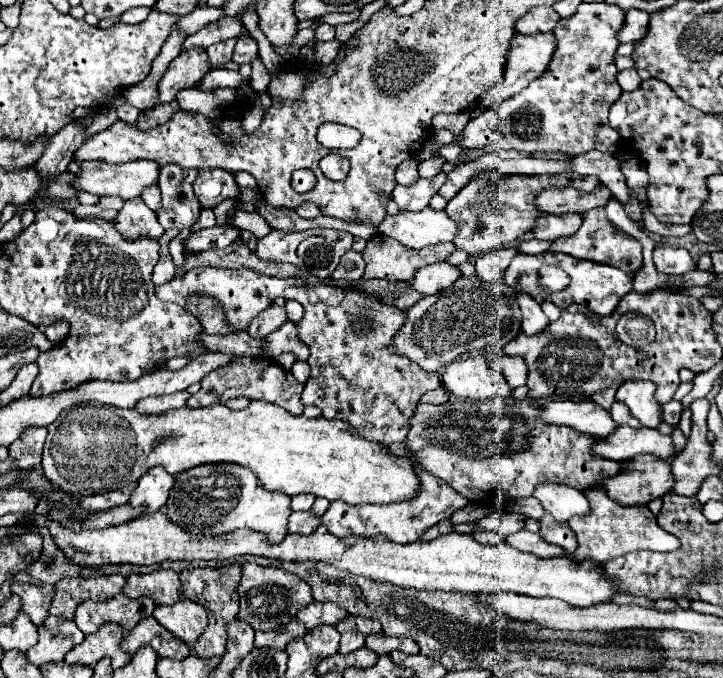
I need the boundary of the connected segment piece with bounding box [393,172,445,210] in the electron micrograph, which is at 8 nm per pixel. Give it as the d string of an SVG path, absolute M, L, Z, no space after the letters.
M441 172L431 180L421 178L413 186L397 186L393 190L393 200L401 210L423 210L425 206L429 206L431 196L437 194L443 182L445 182L445 174Z

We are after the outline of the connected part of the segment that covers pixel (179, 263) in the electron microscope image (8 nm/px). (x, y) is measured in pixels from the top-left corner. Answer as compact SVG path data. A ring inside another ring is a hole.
M184 228L180 231L180 233L169 243L169 251L172 256L172 260L176 267L175 277L181 277L184 275L184 272L182 270L183 262L184 262L184 256L183 256L183 240L187 238L189 235L189 232L191 232L191 228Z

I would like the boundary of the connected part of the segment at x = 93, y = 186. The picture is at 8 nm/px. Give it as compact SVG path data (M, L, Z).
M99 160L79 162L73 188L97 196L121 196L123 200L137 198L143 188L157 184L159 166L155 162L127 162L107 164Z

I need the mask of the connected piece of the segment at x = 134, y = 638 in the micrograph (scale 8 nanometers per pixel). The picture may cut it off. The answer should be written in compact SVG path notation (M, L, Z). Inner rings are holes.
M151 616L141 620L127 636L121 640L123 652L135 654L141 646L151 646L161 658L175 658L183 660L191 654L191 648L183 642L177 640L171 632L167 632L159 622L155 622Z

